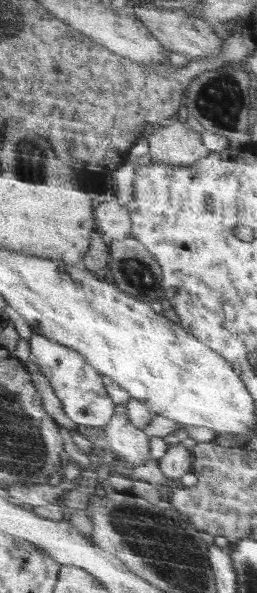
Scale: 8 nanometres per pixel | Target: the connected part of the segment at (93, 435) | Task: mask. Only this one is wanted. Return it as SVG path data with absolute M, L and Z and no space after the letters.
M127 412L117 413L105 428L79 424L79 430L94 442L98 452L111 450L135 466L146 465L153 459L152 437L136 427Z

